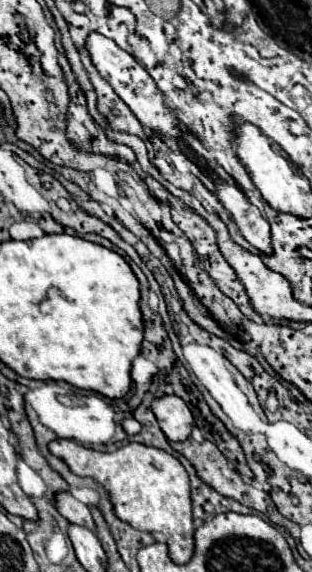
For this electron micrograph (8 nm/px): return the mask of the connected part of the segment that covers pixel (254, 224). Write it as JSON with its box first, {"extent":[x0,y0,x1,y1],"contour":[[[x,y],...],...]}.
{"extent":[214,177,274,255],"contour":[[[216,177],[214,185],[216,185],[218,201],[224,205],[224,209],[230,211],[246,241],[264,255],[272,255],[274,249],[270,241],[270,225],[264,219],[262,211],[256,205],[252,205],[240,189],[228,185],[222,177]]]}

